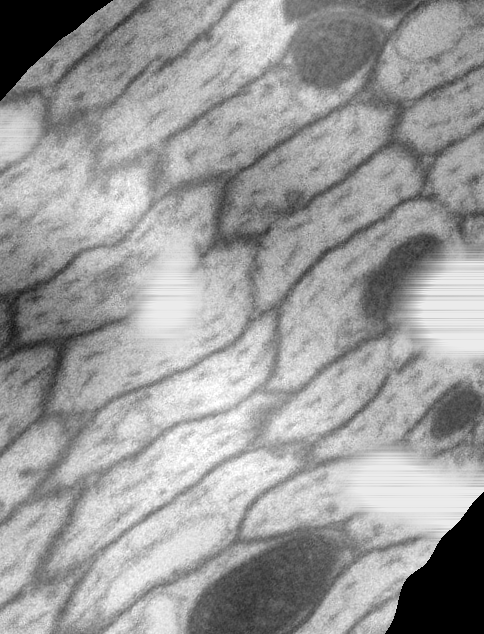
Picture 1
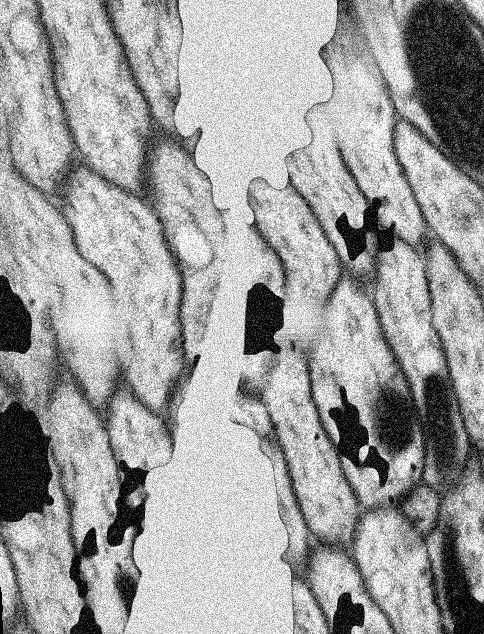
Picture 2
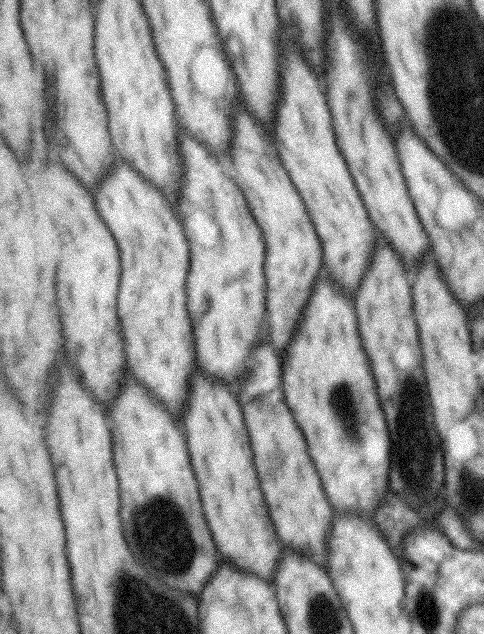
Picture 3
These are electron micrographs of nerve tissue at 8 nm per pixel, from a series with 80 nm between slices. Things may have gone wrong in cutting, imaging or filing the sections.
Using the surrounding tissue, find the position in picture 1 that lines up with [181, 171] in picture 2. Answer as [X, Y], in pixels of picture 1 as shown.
[112, 371]

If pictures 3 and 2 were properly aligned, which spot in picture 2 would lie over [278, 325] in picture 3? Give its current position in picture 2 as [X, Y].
[304, 347]

